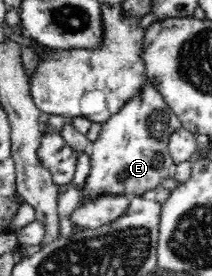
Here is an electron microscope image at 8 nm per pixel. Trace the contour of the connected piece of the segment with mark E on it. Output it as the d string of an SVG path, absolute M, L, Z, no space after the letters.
M147 81L137 96L102 124L100 137L91 143L91 172L80 191L82 199L93 199L105 193L131 198L151 196L163 180L173 175L176 164L171 158L168 142L181 128L183 124L177 115L170 111L163 96Z

